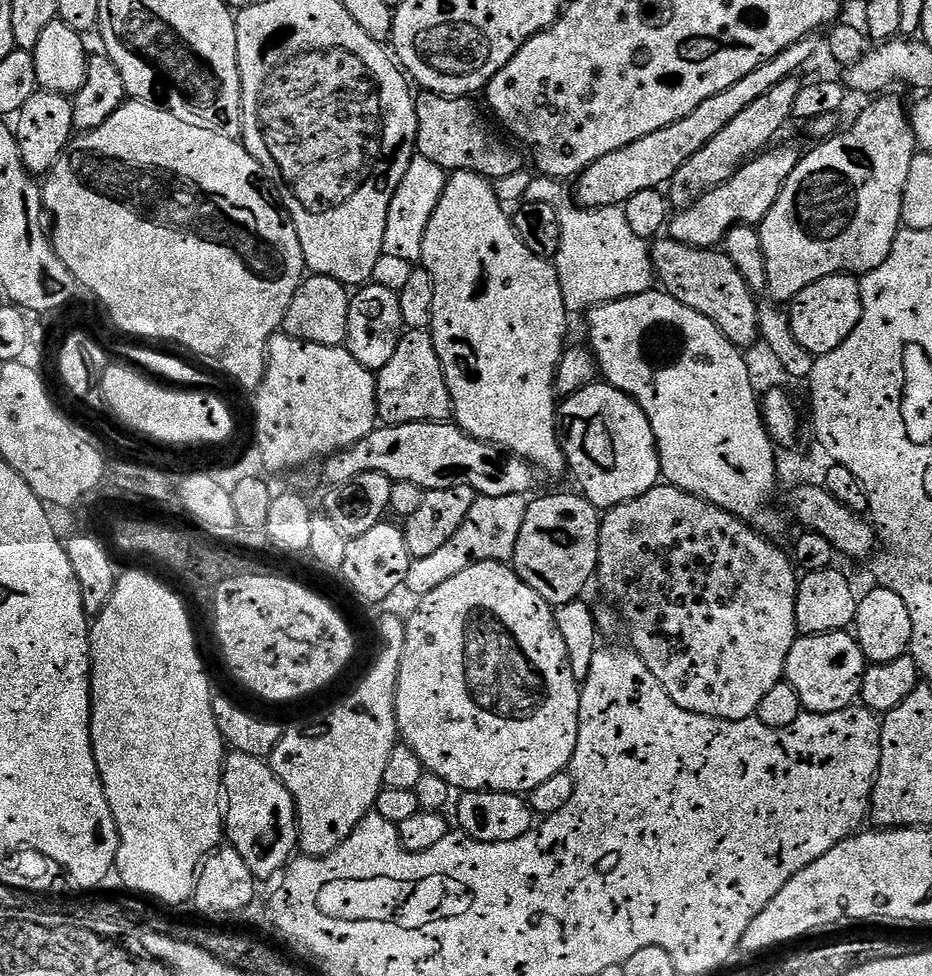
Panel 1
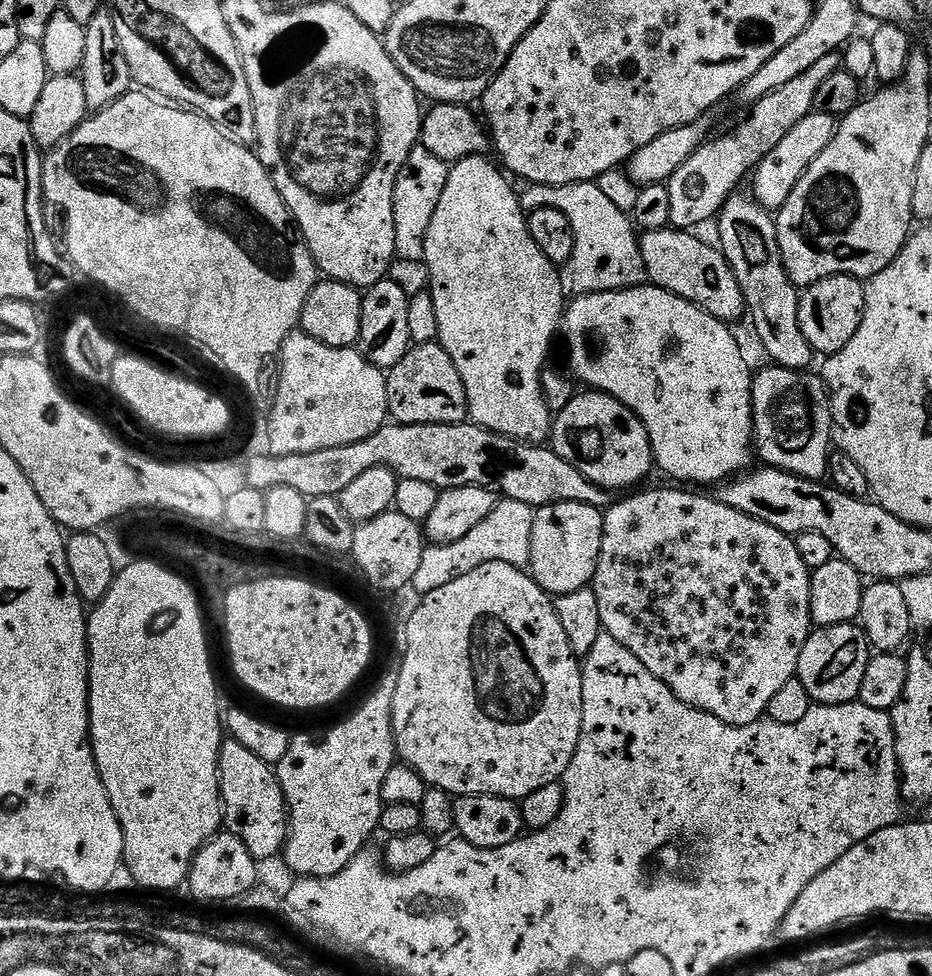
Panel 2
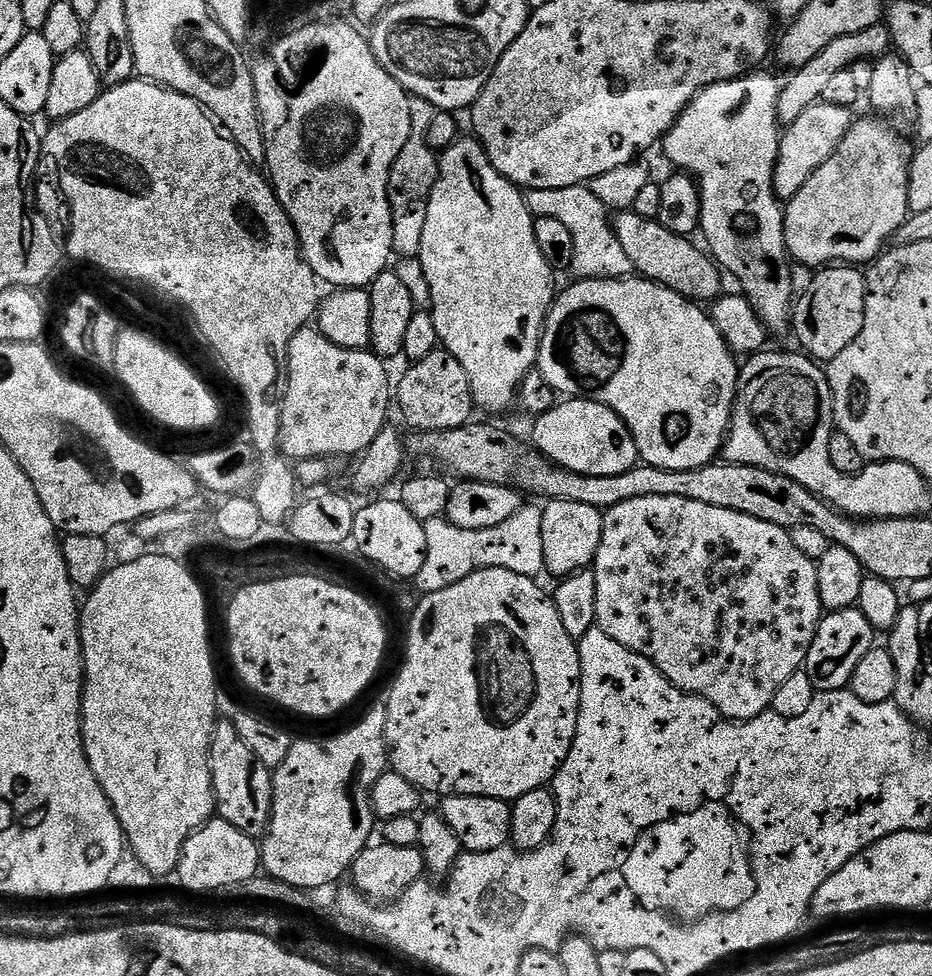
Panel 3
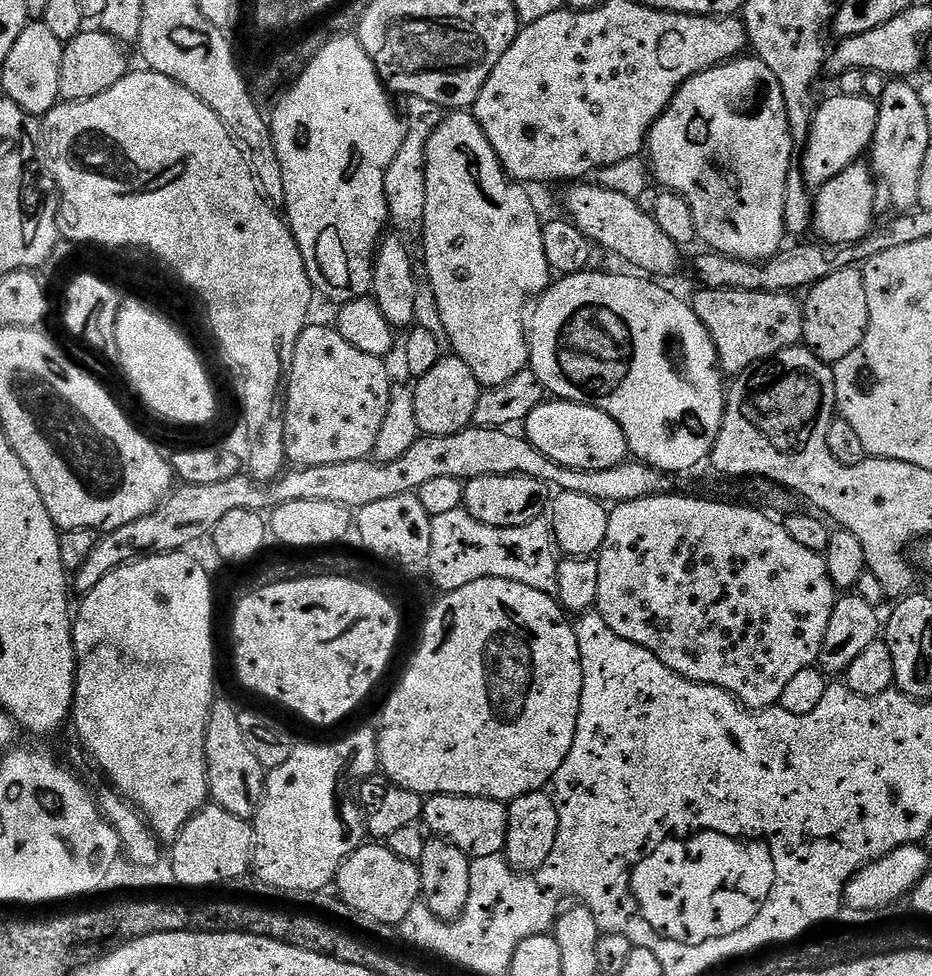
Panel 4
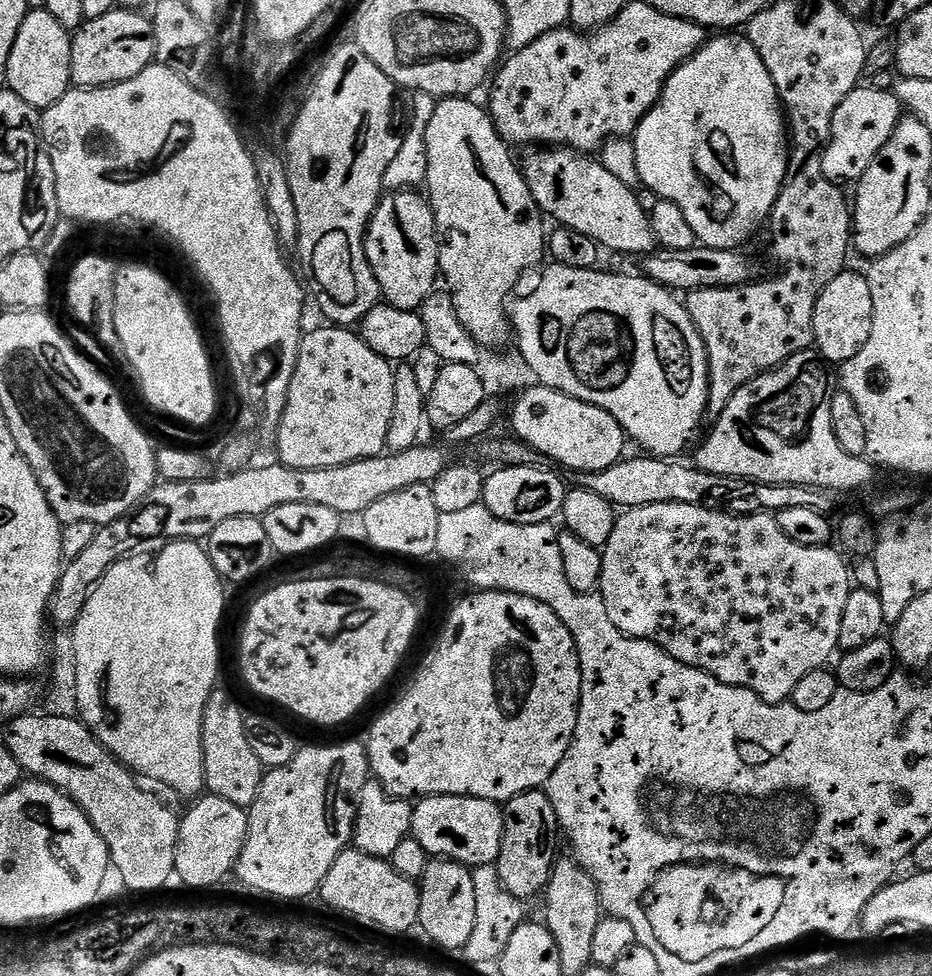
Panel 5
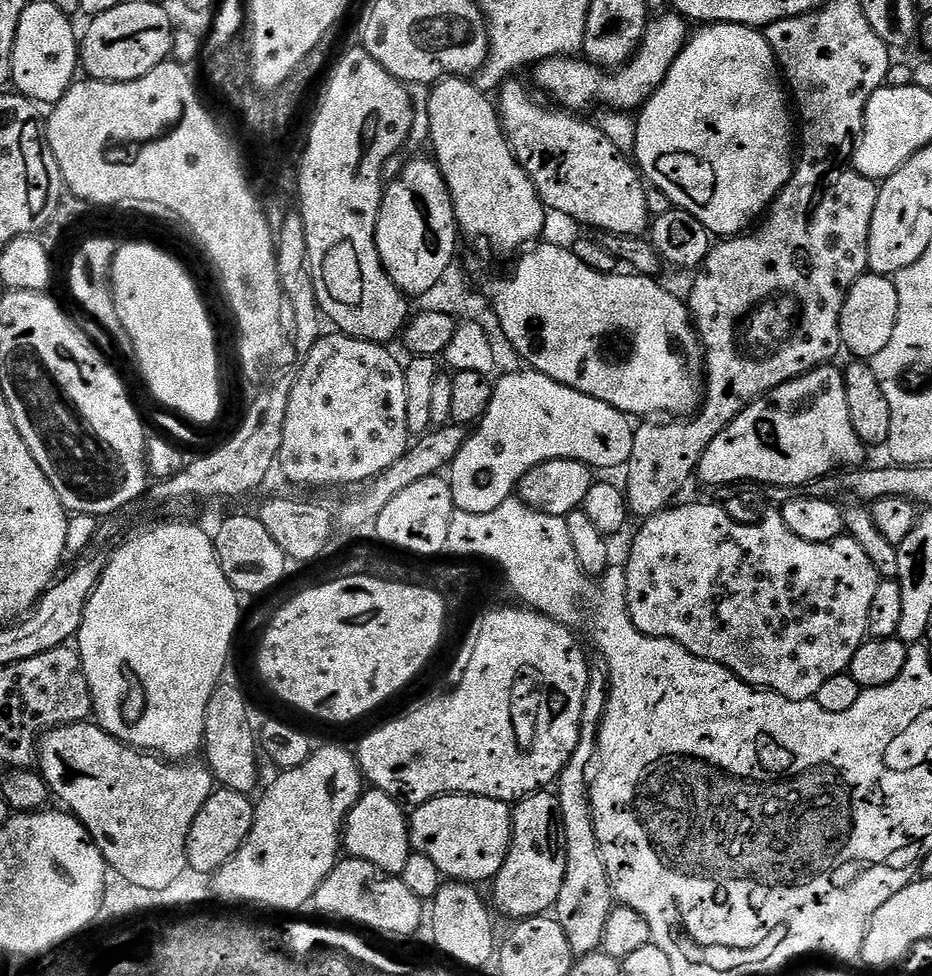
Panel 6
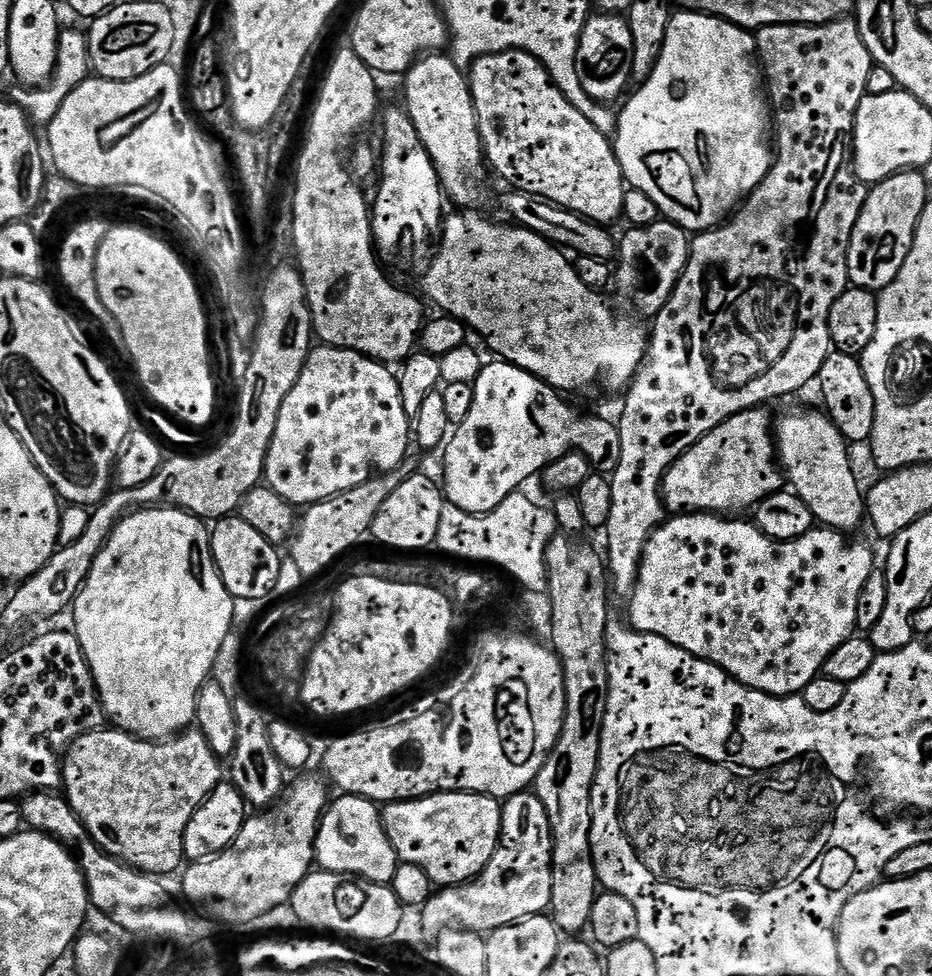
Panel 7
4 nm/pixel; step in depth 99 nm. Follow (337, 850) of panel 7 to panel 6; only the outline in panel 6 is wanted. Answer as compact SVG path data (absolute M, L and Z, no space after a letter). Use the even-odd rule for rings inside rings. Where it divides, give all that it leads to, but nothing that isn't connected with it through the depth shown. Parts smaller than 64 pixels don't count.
M368 790L347 812L342 824L342 848L354 860L365 860L389 874L399 873L404 859L410 855L405 809L385 792Z

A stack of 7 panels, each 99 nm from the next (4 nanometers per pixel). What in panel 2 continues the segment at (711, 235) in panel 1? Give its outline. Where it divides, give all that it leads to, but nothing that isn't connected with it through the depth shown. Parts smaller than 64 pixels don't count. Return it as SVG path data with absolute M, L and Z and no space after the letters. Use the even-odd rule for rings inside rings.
M815 110L802 118L790 130L790 134L786 134L786 138L782 138L782 142L778 142L778 146L774 146L774 150L770 150L766 158L762 158L755 172L751 173L752 189L750 192L756 203L769 210L779 210L790 198L791 191L798 185L799 179L806 174L807 168L834 138L837 123L837 117Z

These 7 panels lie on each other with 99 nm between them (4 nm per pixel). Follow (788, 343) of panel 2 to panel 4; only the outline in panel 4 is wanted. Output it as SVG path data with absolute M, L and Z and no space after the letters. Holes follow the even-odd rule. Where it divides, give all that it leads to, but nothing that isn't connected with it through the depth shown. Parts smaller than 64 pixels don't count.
M748 54L743 58L730 60L726 64L717 64L715 68L708 68L705 72L699 72L697 76L691 76L687 82L676 89L676 97L672 99L670 107L653 124L646 141L646 156L650 161L651 175L661 189L677 192L683 196L694 214L697 237L701 241L705 240L708 243L705 245L711 251L720 252L723 256L733 256L739 260L755 262L757 260L769 260L771 256L777 256L785 247L784 195L787 190L788 175L794 168L792 128L788 125L788 116L790 116L790 109L782 98L782 86L778 86L778 78L774 78L774 70L770 70L770 66L766 66L762 61L756 59L755 55Z

